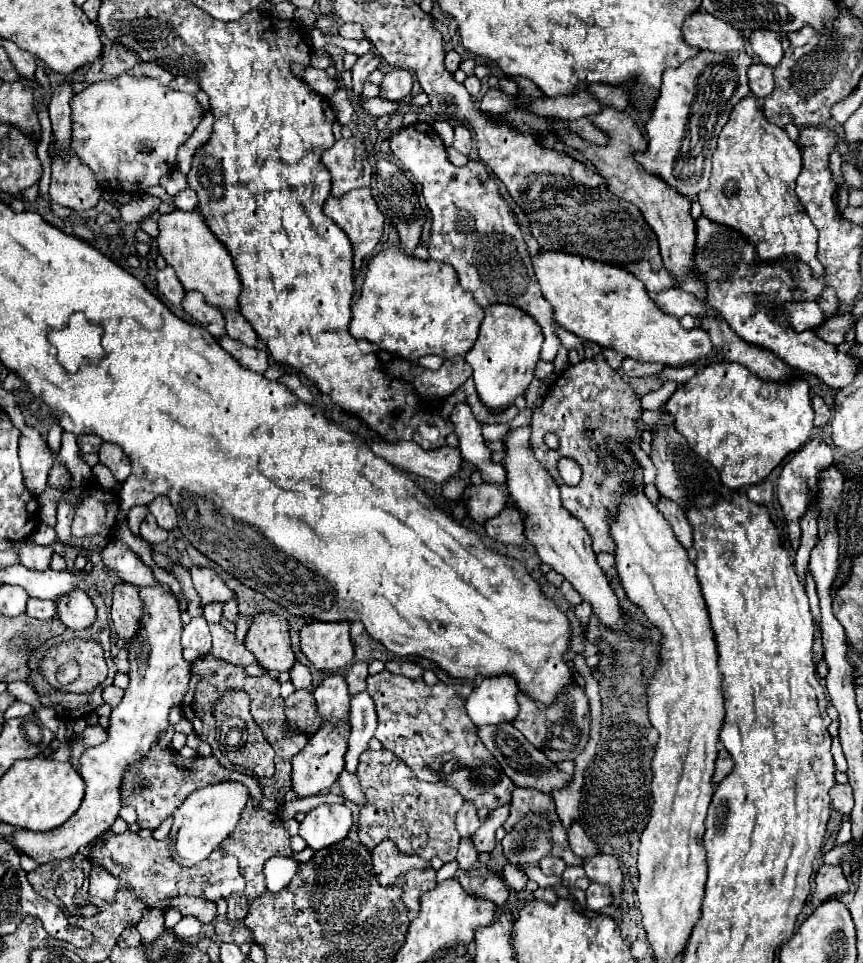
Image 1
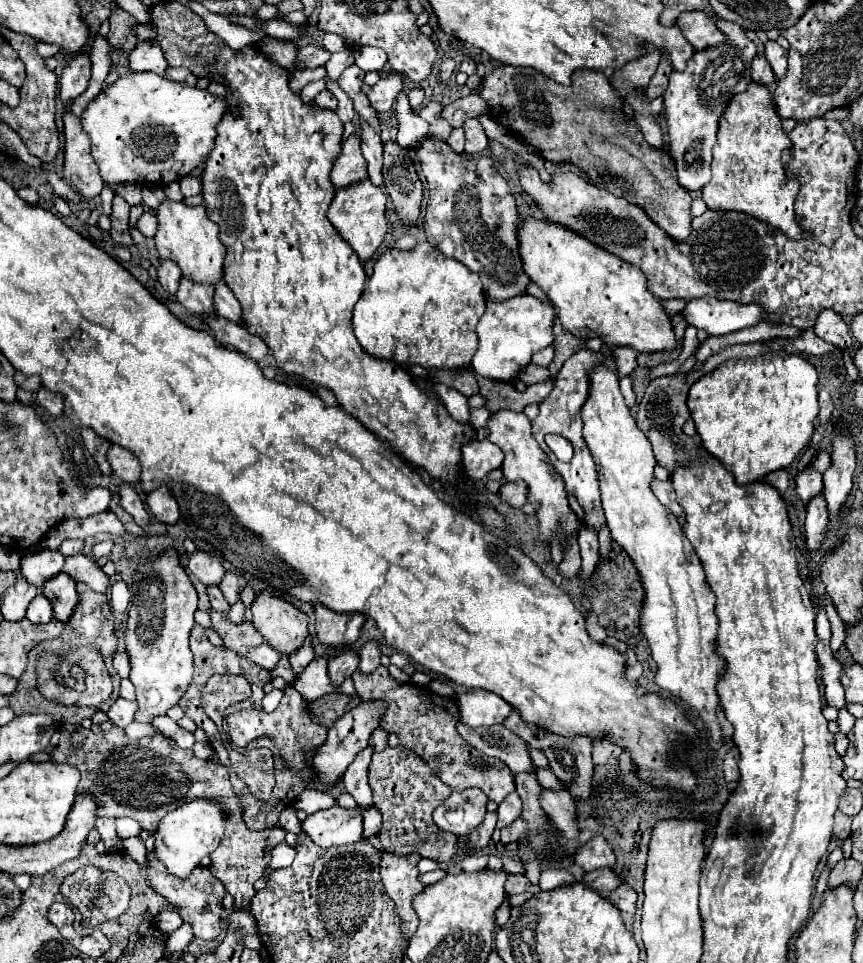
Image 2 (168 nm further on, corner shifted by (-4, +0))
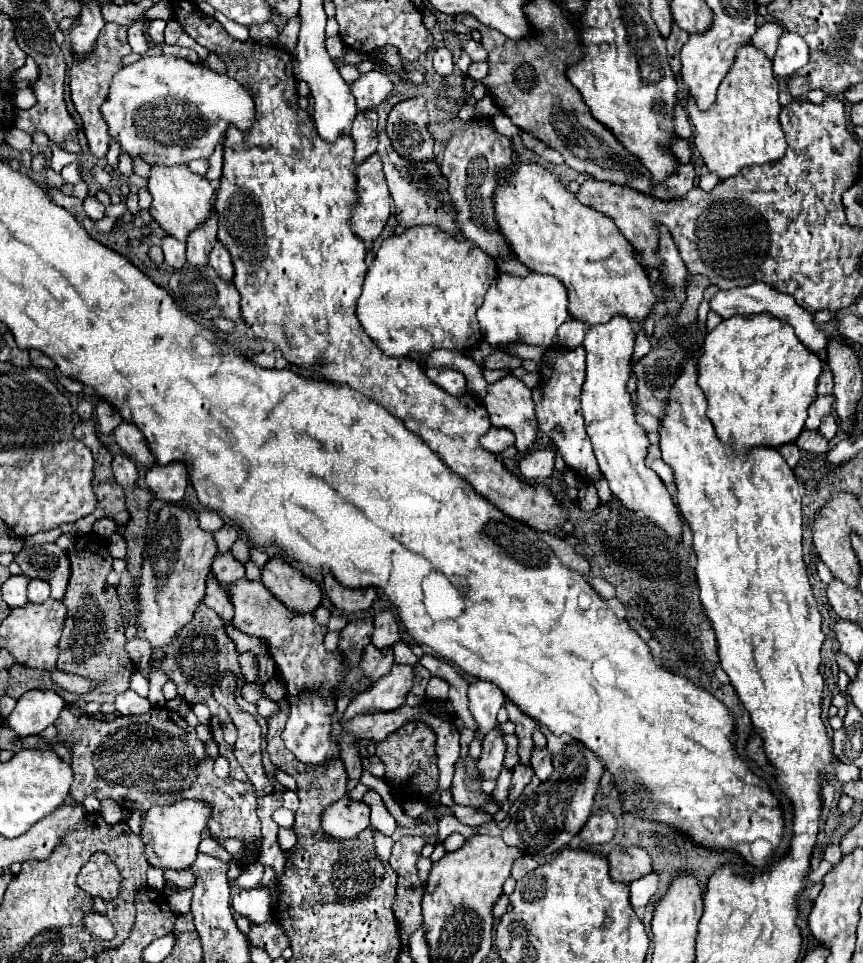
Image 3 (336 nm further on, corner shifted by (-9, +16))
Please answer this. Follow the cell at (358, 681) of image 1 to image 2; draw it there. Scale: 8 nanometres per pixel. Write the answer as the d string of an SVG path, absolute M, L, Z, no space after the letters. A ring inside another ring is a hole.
M374 640L366 642L360 648L360 672L364 672L364 674L374 672L378 668L378 664L380 664L380 656L382 656L382 652L380 652L378 644Z

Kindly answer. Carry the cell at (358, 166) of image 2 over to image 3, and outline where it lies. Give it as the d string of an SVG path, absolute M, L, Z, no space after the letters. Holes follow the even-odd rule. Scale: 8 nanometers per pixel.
M375 110L357 114L353 128L351 128L351 138L355 140L355 156L353 156L355 164L361 164L371 154L375 154L375 150L377 150L377 114L375 114Z

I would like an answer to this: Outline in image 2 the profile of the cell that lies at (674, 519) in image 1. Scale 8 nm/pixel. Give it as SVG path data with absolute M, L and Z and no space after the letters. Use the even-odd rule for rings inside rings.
M652 478L650 486L652 486L652 490L656 492L656 498L658 498L666 508L670 508L670 510L676 514L676 518L680 520L680 524L684 524L682 508L680 508L678 502L676 502L676 496L674 496L674 488L672 488L672 484L670 484L668 480L666 480L666 482L660 482L660 480Z

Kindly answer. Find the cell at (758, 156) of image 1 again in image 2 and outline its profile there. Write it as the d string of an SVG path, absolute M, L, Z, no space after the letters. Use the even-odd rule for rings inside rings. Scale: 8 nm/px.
M750 82L744 92L732 96L722 118L718 120L718 142L714 146L712 180L702 188L702 198L706 206L712 210L746 212L758 220L766 220L766 224L786 232L786 236L792 236L794 240L806 236L806 232L802 232L802 228L794 220L794 200L798 194L798 180L786 180L786 170L782 166L782 152L786 148L790 148L790 138L782 130L782 122L780 116L776 114L770 90L764 84Z

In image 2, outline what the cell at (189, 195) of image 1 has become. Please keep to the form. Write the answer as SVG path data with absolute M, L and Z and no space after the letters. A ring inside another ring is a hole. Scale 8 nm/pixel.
M186 176L180 180L180 190L182 190L184 198L196 196L200 192L200 180L196 176Z

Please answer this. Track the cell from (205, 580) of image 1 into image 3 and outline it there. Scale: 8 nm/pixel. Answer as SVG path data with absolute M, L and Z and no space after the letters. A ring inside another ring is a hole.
M223 526L223 528L219 528L217 532L213 532L213 536L215 536L215 544L217 544L217 554L225 554L225 552L229 552L231 546L233 546L233 542L239 538L237 530L231 528L231 526Z

